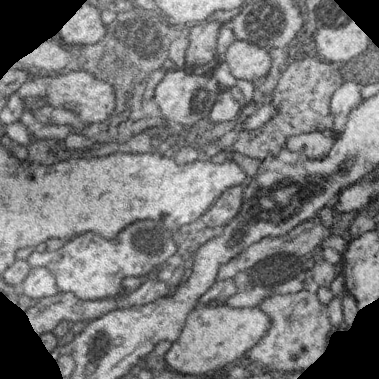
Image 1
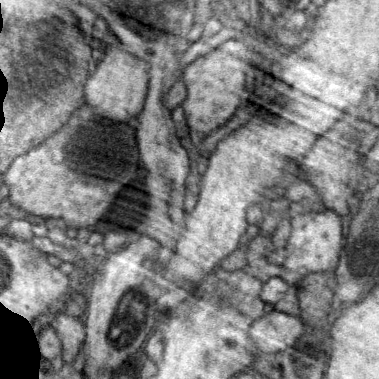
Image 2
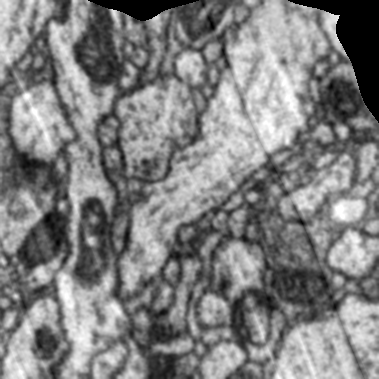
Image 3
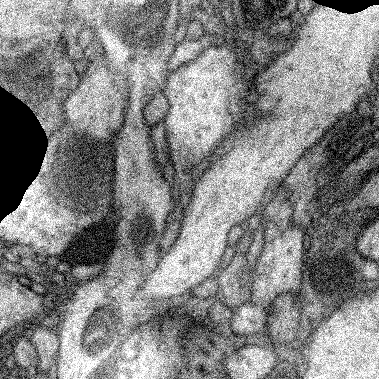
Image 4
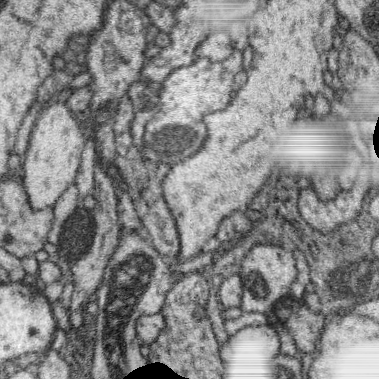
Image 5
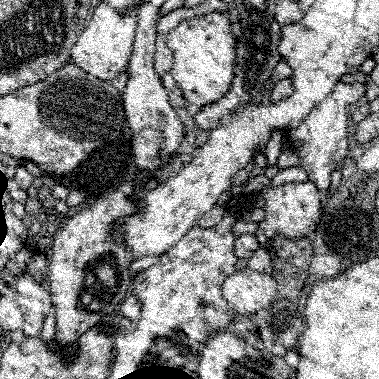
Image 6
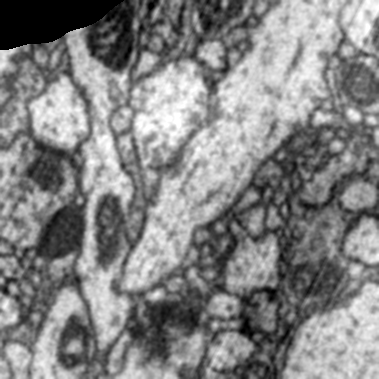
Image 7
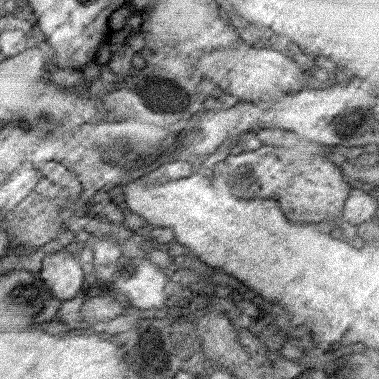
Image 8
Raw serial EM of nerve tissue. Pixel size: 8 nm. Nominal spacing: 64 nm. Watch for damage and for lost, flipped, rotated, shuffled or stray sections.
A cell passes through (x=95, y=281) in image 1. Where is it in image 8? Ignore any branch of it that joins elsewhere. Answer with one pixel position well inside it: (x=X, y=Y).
(x=307, y=189)

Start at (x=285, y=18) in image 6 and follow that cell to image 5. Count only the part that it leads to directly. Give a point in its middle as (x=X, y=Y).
(x=217, y=47)

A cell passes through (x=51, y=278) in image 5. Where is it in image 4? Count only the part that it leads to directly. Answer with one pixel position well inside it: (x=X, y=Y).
(x=33, y=267)

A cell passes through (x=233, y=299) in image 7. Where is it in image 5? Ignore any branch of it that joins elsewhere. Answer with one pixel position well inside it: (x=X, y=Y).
(x=231, y=292)

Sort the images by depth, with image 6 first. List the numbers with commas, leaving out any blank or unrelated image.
6, 2, 4, 7, 3, 8, 1, 5

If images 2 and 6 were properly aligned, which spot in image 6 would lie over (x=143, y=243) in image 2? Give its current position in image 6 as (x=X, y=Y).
(x=110, y=209)

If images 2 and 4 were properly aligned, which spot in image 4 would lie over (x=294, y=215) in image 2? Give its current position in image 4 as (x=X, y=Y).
(x=268, y=229)

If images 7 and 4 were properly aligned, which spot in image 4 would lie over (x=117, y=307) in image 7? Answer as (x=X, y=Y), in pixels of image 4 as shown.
(x=140, y=304)

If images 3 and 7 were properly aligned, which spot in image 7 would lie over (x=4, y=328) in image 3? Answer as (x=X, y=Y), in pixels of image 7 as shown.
(x=31, y=332)

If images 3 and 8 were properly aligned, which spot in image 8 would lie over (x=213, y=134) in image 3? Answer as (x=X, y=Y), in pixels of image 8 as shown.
(x=296, y=240)

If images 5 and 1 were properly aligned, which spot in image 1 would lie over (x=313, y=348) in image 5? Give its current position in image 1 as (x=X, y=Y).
(x=215, y=16)

